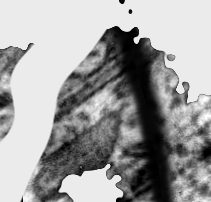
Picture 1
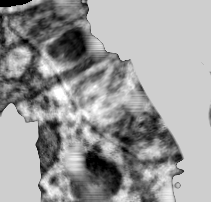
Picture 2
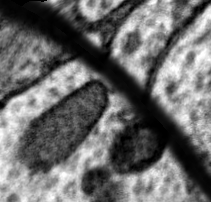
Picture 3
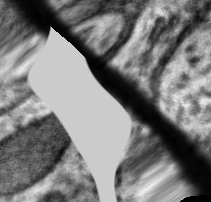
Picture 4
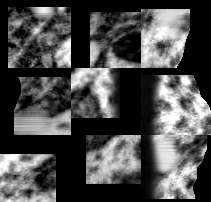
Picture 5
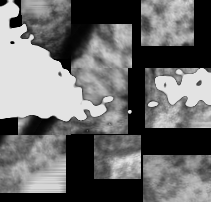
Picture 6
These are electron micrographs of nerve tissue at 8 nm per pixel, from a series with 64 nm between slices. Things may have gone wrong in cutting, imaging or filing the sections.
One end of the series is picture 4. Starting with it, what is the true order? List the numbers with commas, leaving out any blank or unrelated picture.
4, 1, 3, 6, 2, 5

